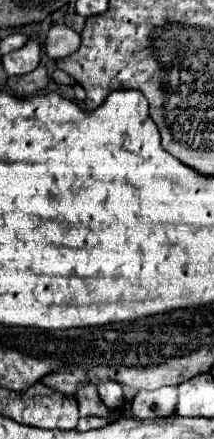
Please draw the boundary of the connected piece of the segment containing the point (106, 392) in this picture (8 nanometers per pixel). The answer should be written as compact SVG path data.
M103 383L99 385L99 393L101 393L101 399L103 403L109 407L109 409L123 409L123 391L117 383Z

